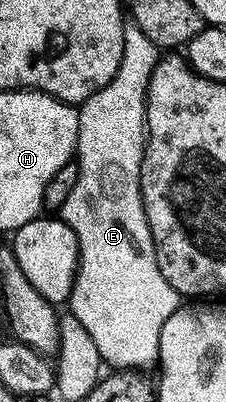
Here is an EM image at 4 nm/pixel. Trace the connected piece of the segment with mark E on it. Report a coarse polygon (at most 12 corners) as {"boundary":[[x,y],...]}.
{"boundary":[[161,52],[79,104],[66,302],[112,369],[155,368],[182,303],[140,192]]}

